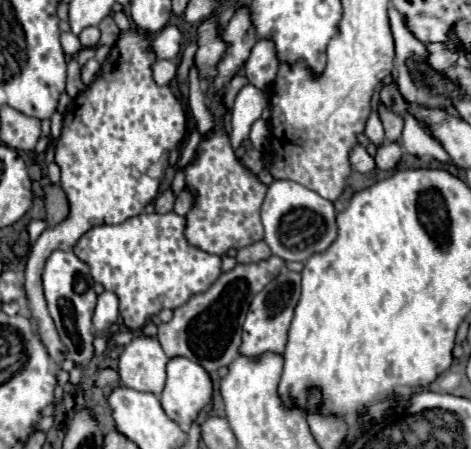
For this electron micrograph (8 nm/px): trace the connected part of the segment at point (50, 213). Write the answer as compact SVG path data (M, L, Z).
M44 182L42 188L44 188L44 202L46 202L46 222L52 228L68 216L68 200L60 186L52 186L50 182Z

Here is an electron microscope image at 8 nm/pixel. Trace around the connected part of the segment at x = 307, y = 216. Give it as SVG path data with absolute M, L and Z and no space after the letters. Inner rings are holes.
M292 180L272 182L262 204L262 224L264 242L284 262L306 262L312 254L324 252L336 240L336 210L332 202Z

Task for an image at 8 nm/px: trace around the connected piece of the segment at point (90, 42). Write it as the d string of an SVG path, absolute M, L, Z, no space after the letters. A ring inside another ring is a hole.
M96 26L84 28L78 38L80 38L82 46L92 46L92 48L96 48L96 46L98 46L98 40L100 40L100 30L98 30Z

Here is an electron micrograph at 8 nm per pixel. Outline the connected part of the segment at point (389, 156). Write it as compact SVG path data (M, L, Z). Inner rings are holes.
M384 142L384 144L378 146L376 166L378 166L380 170L392 170L392 168L398 164L400 156L402 156L402 148L400 148L398 142L388 142L388 144Z

